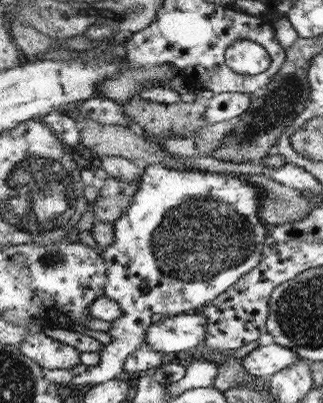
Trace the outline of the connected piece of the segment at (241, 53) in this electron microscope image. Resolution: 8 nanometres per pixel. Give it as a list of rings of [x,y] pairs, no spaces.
[[[252,40],[234,41],[226,48],[225,59],[233,74],[241,76],[256,76],[270,67],[268,50]]]

